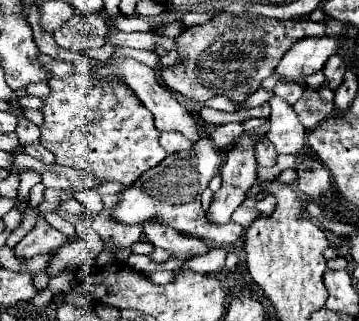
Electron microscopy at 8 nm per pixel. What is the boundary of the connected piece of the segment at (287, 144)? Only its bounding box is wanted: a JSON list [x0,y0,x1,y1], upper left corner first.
[266,96,306,154]

